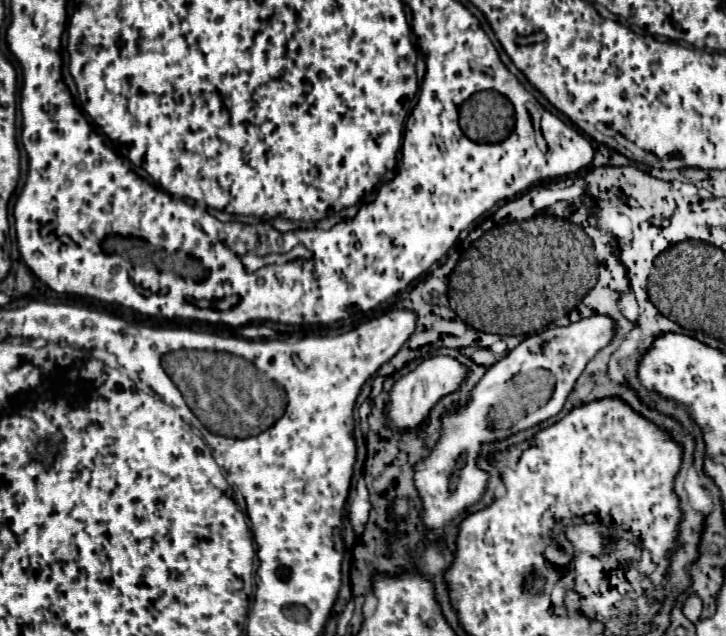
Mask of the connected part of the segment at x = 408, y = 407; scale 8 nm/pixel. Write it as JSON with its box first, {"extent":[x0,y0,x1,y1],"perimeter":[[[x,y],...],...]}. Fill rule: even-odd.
{"extent":[388,355,466,431],"perimeter":[[[433,355],[430,359],[422,361],[414,371],[410,371],[408,375],[400,377],[394,383],[394,387],[390,391],[390,403],[388,403],[390,425],[396,429],[414,431],[416,427],[420,427],[426,421],[428,411],[434,407],[434,403],[440,397],[456,391],[464,379],[466,379],[466,369],[452,357]]]}

